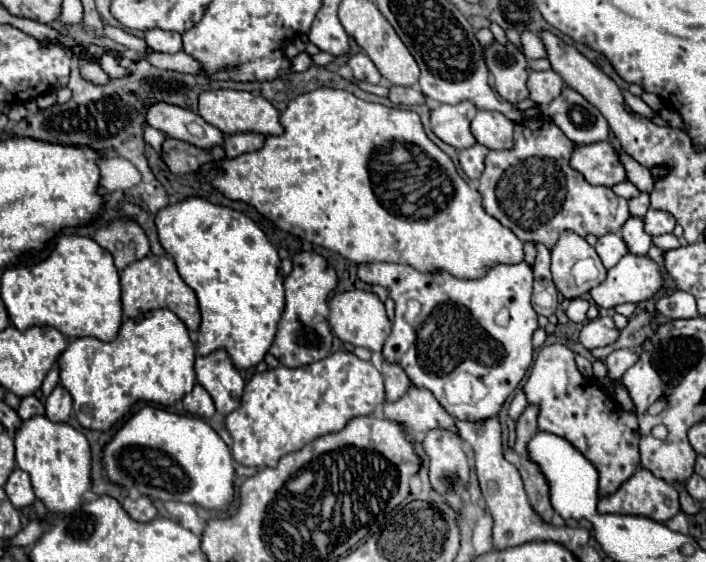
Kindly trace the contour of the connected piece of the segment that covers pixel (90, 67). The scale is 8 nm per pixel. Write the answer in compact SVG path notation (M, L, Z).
M80 58L80 76L86 82L96 82L98 86L104 86L104 82L110 82L110 76L102 70L98 60L96 62L88 62L88 60Z

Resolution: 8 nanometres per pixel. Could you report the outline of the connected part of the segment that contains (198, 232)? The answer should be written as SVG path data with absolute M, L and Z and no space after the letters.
M186 198L178 204L170 204L160 214L156 214L156 228L162 248L174 260L182 280L194 290L200 306L200 336L198 354L206 356L218 348L224 348L238 370L256 366L264 360L274 334L276 324L284 310L284 286L280 256L276 248L268 242L266 234L256 226L254 220L226 206L212 204L204 198Z

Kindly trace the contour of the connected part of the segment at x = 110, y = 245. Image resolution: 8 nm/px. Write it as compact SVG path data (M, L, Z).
M114 218L108 226L98 228L94 240L114 256L114 266L118 270L150 254L150 242L144 230L126 218Z

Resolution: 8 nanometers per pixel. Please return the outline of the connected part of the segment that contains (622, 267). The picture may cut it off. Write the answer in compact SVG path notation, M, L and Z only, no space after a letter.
M628 252L626 256L622 256L622 260L614 268L608 270L606 280L590 290L590 296L600 308L614 308L614 306L626 304L626 302L638 304L638 302L650 300L662 290L662 286L664 286L664 276L662 276L660 268L656 266L656 262L648 256L636 256L636 254Z

